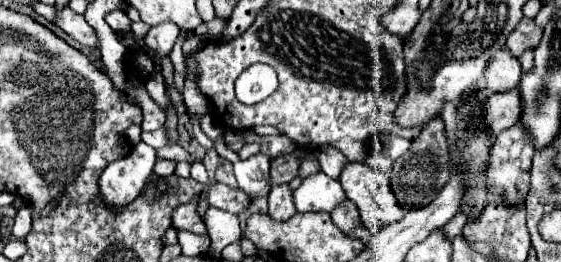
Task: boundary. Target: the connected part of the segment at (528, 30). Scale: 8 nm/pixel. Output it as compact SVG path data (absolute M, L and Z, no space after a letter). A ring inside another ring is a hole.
M524 18L518 22L518 28L508 36L506 50L512 56L520 56L526 48L536 48L542 38L542 28L538 28L530 18Z

